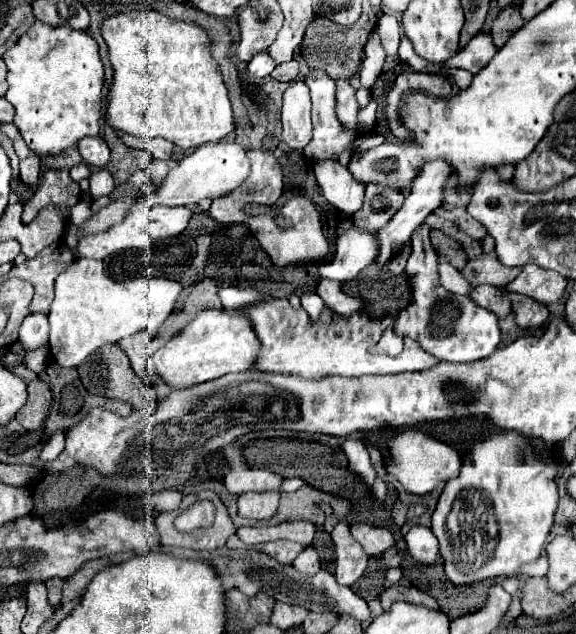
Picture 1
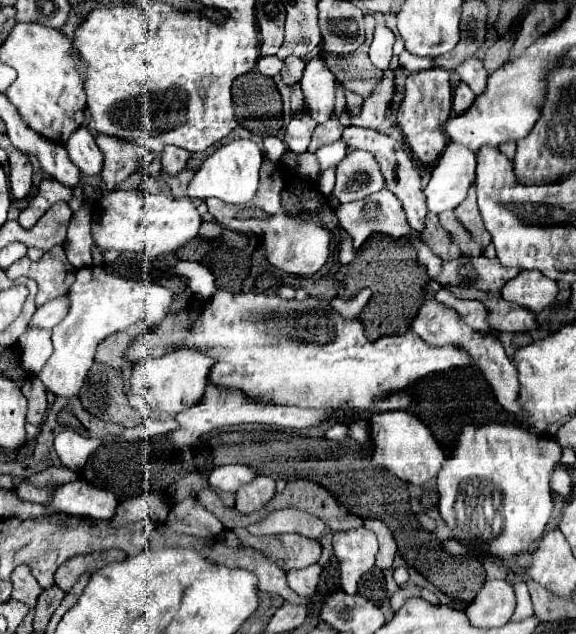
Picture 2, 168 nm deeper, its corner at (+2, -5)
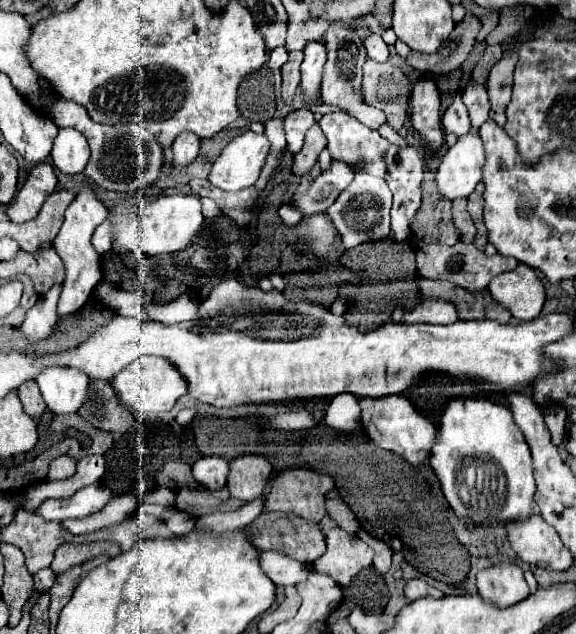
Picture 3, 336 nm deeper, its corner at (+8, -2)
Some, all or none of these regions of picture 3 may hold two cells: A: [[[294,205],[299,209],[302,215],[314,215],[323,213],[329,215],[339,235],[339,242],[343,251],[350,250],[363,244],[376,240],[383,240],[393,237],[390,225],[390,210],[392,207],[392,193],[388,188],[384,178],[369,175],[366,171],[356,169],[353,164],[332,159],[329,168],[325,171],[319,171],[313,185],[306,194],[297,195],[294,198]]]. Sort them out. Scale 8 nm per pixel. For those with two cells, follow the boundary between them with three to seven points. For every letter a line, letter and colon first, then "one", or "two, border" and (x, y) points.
A: two, border (356, 169), (349, 185), (326, 208), (326, 211)

